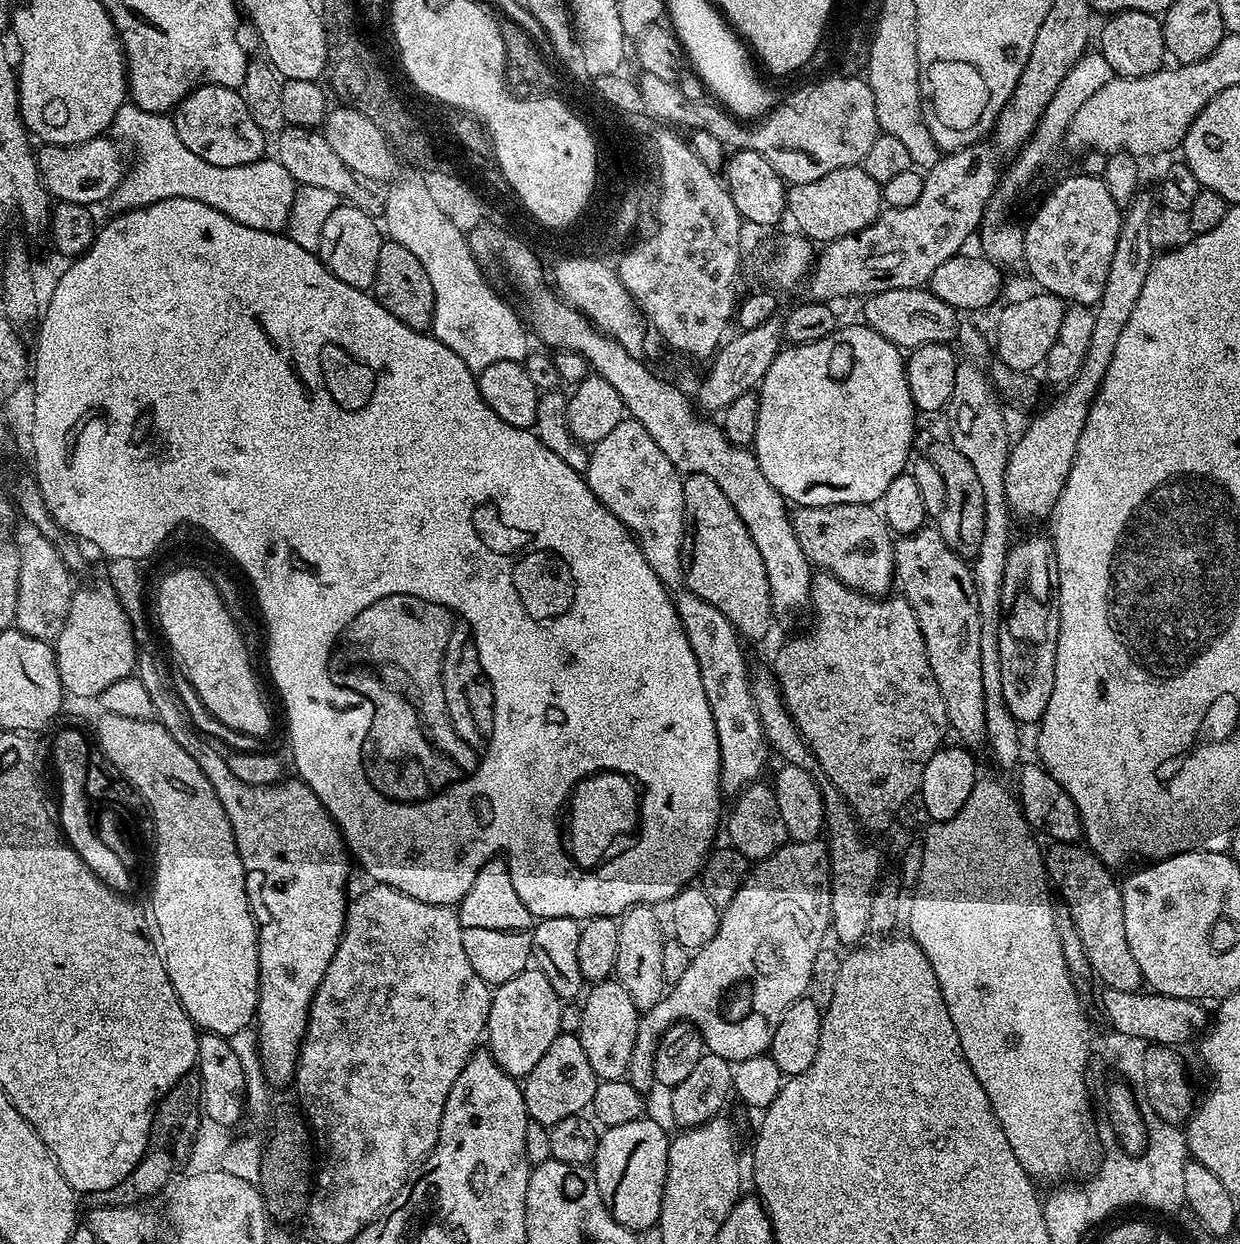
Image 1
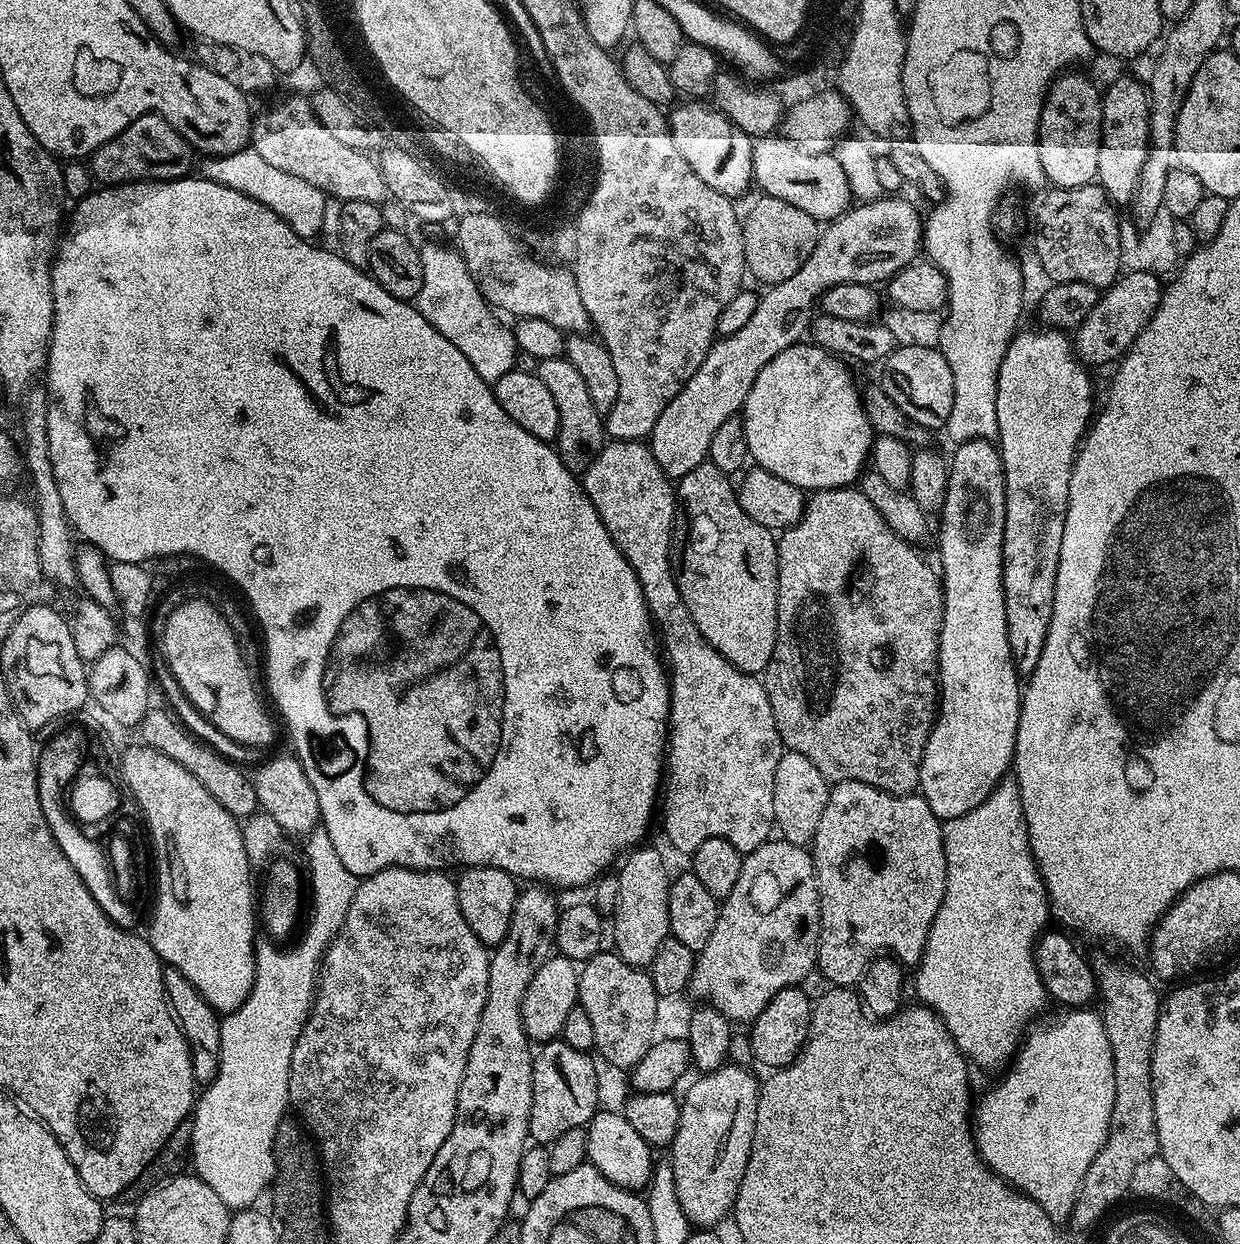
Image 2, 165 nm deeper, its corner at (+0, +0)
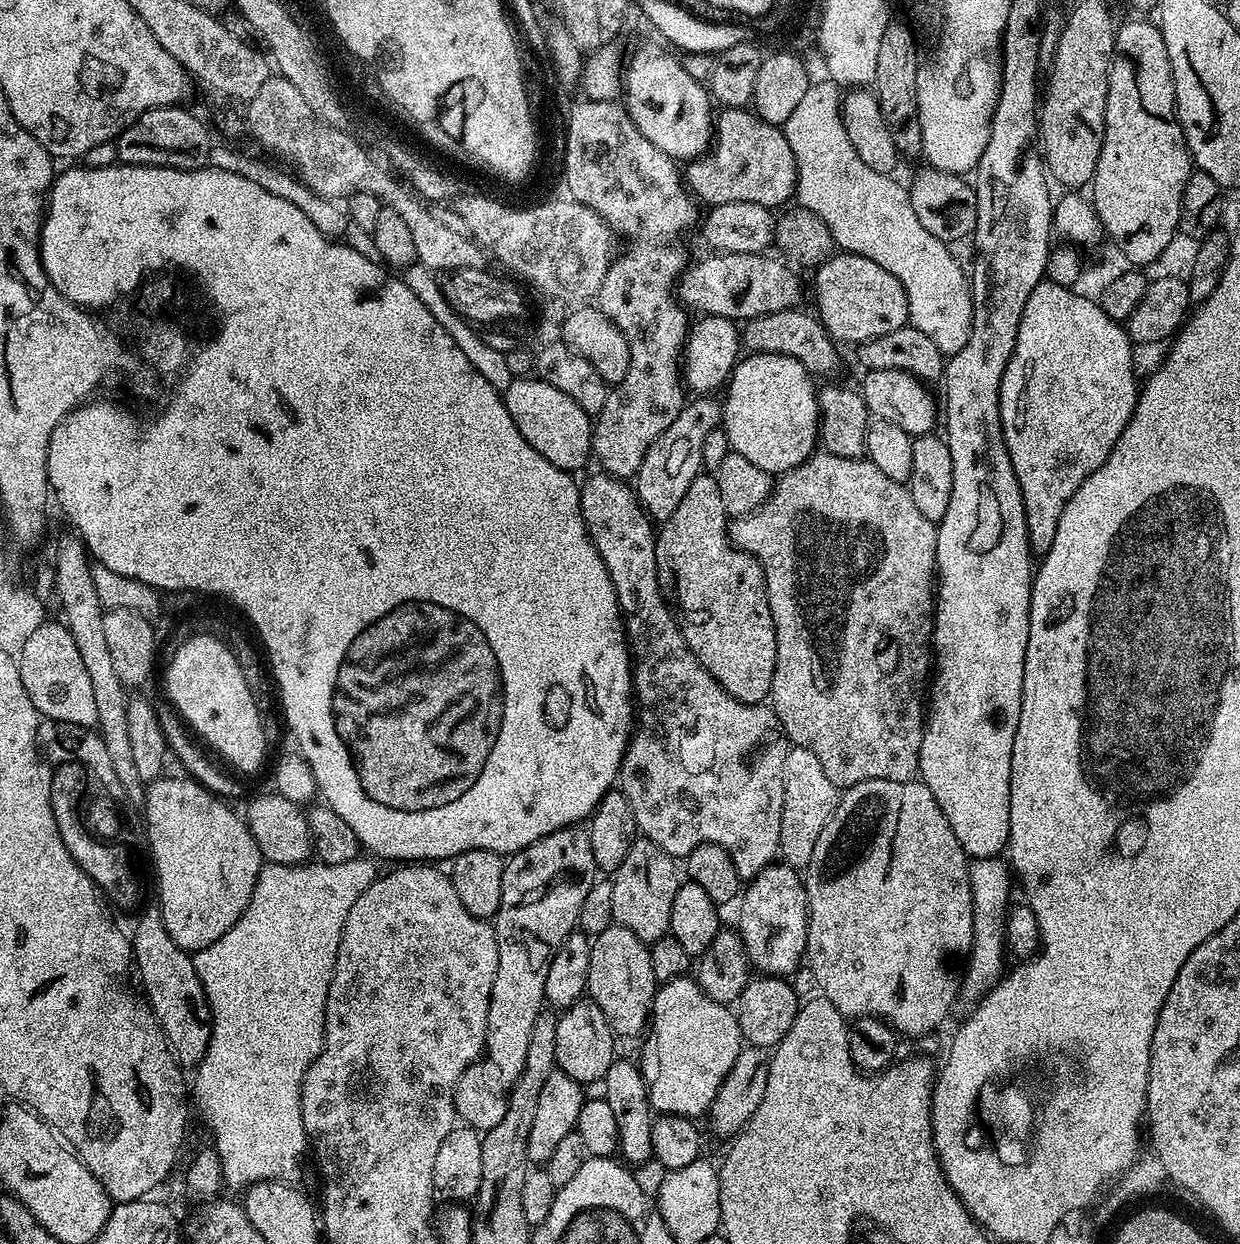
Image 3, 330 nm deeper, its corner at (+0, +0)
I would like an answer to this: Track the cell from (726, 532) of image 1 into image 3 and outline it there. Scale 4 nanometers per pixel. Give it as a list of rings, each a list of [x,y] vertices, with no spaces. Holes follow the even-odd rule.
[[[701,474],[690,482],[690,490],[678,502],[678,510],[659,525],[656,532],[656,577],[665,600],[675,609],[686,646],[702,662],[702,666],[738,702],[763,704],[771,697],[776,665],[776,631],[768,601],[764,571],[760,560],[751,552],[743,552],[728,538],[730,517],[722,506],[715,475]]]

